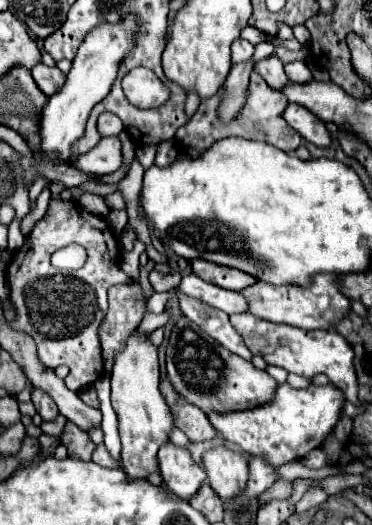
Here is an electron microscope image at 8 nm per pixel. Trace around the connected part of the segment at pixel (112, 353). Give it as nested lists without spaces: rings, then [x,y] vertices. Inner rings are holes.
[[[138,281],[132,285],[116,285],[108,291],[110,309],[100,325],[99,335],[102,343],[102,359],[106,375],[110,375],[114,357],[124,349],[126,339],[138,329],[144,313],[146,301],[142,299],[142,291]]]

